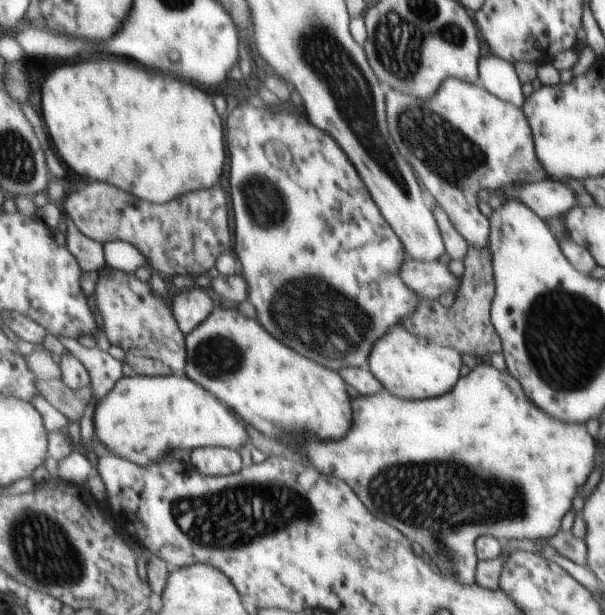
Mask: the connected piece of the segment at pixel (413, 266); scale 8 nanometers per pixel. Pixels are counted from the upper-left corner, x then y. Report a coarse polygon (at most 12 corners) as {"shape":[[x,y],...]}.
{"shape":[[411,258],[402,282],[421,300],[457,295],[461,279],[437,260]]}

